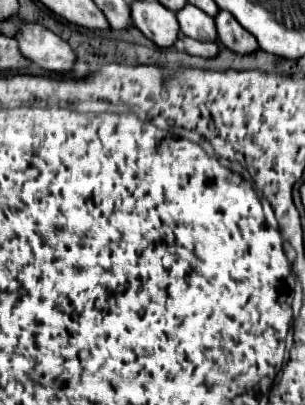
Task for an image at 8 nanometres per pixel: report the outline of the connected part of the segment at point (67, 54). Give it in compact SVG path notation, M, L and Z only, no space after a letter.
M39 23L23 25L23 33L17 35L17 43L29 61L37 63L49 73L67 75L73 71L77 61L73 49L61 37L41 27Z

